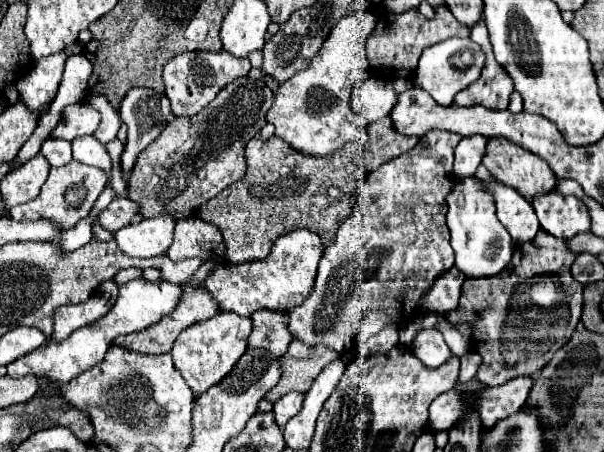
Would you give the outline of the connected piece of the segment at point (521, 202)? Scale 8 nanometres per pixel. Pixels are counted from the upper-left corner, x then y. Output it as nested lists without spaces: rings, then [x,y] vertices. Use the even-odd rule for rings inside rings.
[[[495,179],[479,181],[487,191],[493,191],[493,201],[497,207],[497,219],[509,231],[515,245],[533,239],[539,231],[539,221],[533,205],[513,187],[507,187]]]

